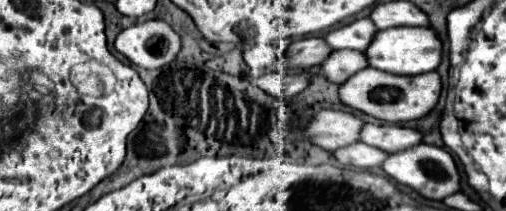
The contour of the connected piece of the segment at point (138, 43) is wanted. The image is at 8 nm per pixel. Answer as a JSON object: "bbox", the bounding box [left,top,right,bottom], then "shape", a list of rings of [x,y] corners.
{"bbox":[115,18,181,68],"shape":[[[155,18],[125,28],[117,36],[115,48],[135,66],[161,68],[177,58],[181,36],[165,20]]]}

